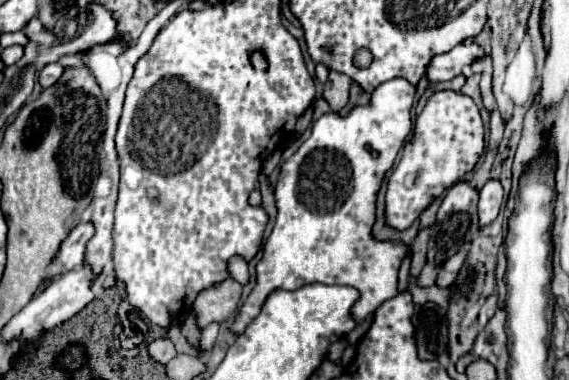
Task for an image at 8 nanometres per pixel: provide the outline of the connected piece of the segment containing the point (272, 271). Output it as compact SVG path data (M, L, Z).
M392 79L374 89L370 103L354 107L350 113L326 113L312 125L310 137L298 147L298 151L284 161L280 177L274 189L278 217L276 225L266 241L262 261L258 263L258 283L246 303L242 305L232 329L242 333L248 325L248 313L260 313L266 297L276 289L300 289L308 283L322 281L328 285L350 285L360 291L360 299L352 307L356 321L374 313L378 305L398 295L398 269L406 257L408 247L404 243L380 243L374 241L370 231L374 225L374 199L380 189L384 173L392 167L398 151L402 149L410 129L410 107L414 99L414 85L406 79Z

